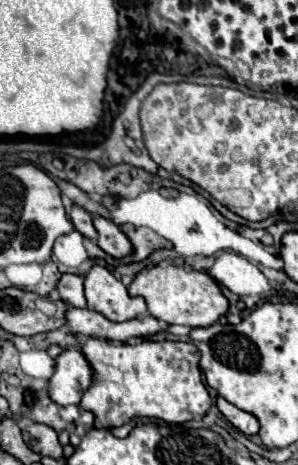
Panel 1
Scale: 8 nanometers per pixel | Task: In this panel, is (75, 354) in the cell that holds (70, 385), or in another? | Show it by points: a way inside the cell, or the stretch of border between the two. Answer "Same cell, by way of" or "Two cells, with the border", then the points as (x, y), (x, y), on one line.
Same cell, by way of (73, 370)

